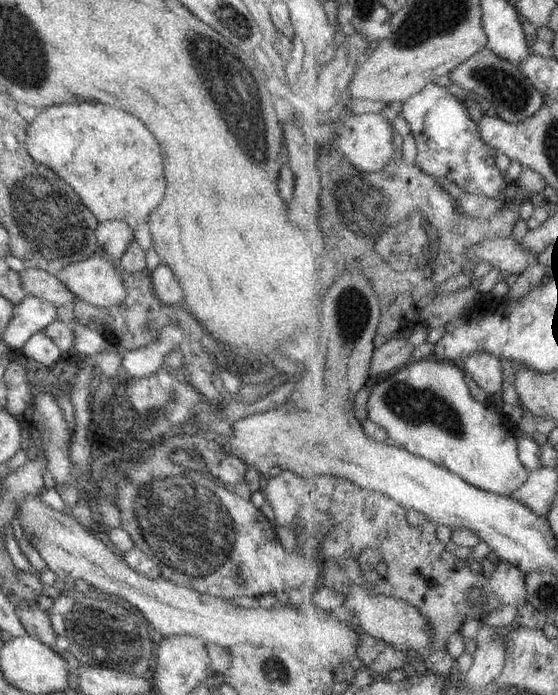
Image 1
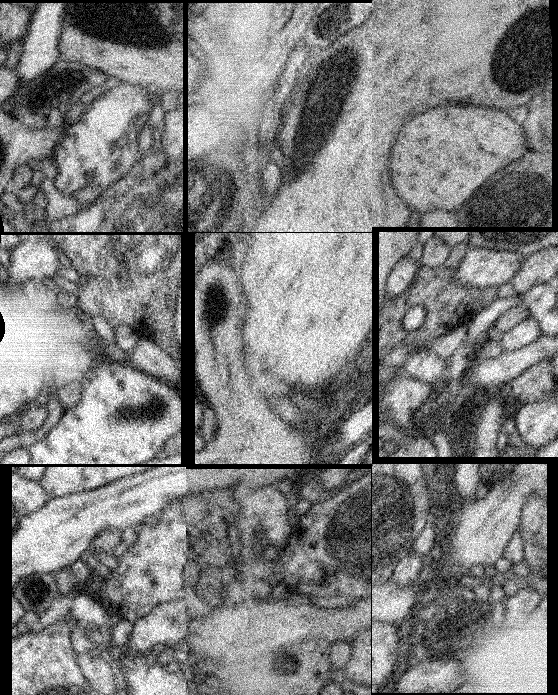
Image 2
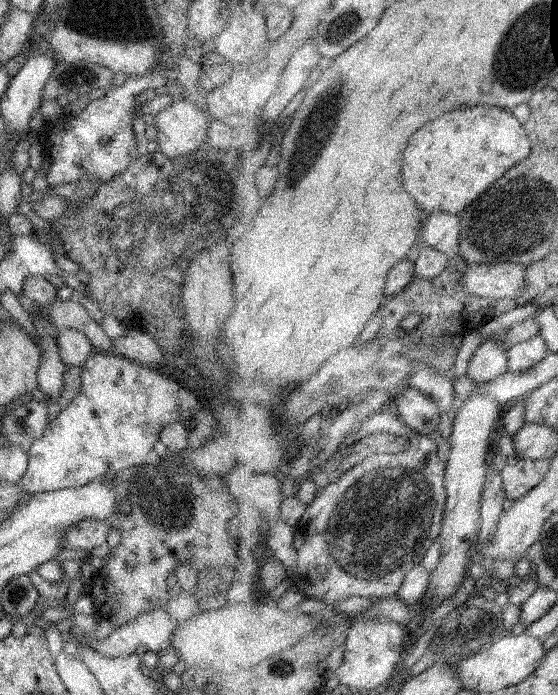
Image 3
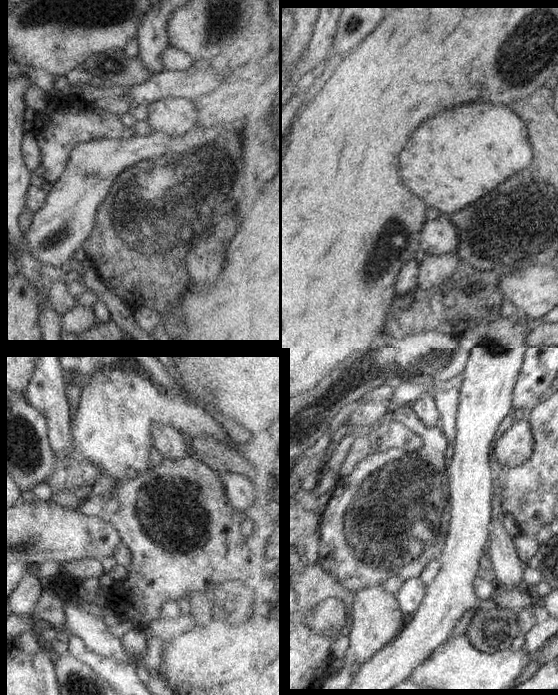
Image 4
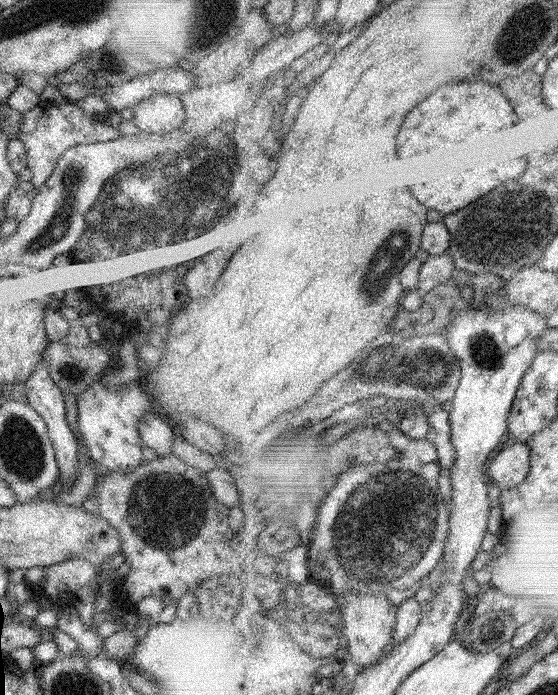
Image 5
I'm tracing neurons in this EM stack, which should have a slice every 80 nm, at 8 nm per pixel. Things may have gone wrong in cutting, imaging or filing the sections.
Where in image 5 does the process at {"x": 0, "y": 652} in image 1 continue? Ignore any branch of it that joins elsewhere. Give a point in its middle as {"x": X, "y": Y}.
{"x": 455, "y": 675}

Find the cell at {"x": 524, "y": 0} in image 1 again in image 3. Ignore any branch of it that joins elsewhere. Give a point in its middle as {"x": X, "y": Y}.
{"x": 16, "y": 33}

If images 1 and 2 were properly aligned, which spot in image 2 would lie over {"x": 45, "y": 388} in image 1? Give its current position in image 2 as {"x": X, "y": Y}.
{"x": 505, "y": 372}

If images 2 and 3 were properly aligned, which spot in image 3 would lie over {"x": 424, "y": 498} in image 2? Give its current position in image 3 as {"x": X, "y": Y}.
{"x": 442, "y": 499}

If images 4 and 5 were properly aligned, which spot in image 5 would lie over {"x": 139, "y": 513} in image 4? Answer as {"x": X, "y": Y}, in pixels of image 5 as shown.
{"x": 134, "y": 511}

